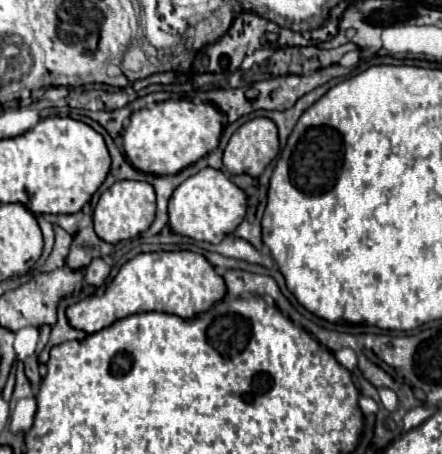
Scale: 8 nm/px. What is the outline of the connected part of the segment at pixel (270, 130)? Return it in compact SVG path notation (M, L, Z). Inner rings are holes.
M252 118L232 134L224 150L224 166L232 174L250 174L258 178L278 156L278 150L276 124L270 118Z

